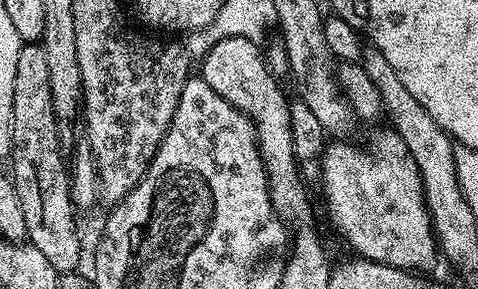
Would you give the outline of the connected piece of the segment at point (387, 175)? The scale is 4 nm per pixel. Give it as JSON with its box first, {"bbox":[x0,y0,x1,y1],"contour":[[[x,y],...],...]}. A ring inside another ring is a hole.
{"bbox":[321,129,437,271],"contour":[[[386,129],[387,131],[379,131],[371,139],[371,155],[366,155],[359,147],[354,147],[351,143],[343,143],[347,141],[331,141],[324,146],[321,152],[323,158],[323,191],[327,194],[327,211],[331,214],[331,223],[347,238],[347,243],[352,247],[356,256],[364,259],[372,259],[375,263],[384,263],[390,267],[400,267],[403,271],[418,271],[425,267],[431,267],[435,263],[435,255],[437,259],[437,240],[435,238],[435,228],[431,226],[431,212],[427,209],[427,202],[423,196],[423,178],[417,169],[417,165],[413,161],[413,157],[409,153],[409,149],[405,145],[405,141],[401,141],[401,137],[394,129]]]}

